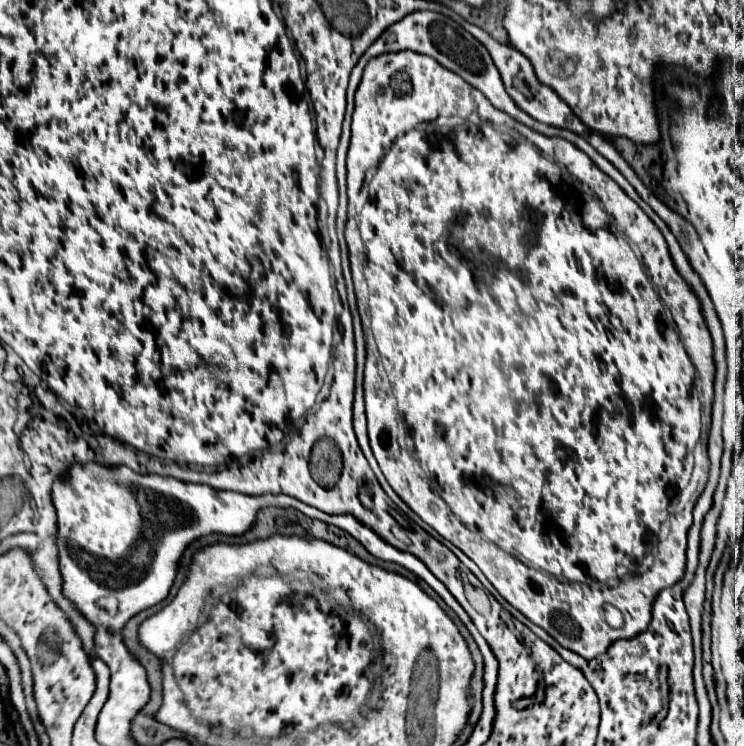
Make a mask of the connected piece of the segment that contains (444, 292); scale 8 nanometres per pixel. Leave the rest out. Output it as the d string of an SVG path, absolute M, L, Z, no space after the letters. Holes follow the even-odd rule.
M415 51L385 53L385 55L379 55L379 57L371 59L369 65L365 67L363 79L361 79L359 89L357 89L357 93L355 93L353 135L351 135L349 155L347 155L347 193L349 193L349 204L345 229L357 231L357 219L349 219L349 211L357 211L357 215L359 215L358 211L360 212L363 208L363 211L361 211L359 231L361 231L361 237L363 237L363 243L365 243L365 253L367 253L369 262L369 269L367 269L366 272L366 281L371 292L371 299L369 299L369 303L359 305L359 313L361 313L363 329L365 329L365 341L367 341L365 407L367 407L367 423L369 423L369 441L371 441L371 449L373 449L373 453L375 453L375 459L377 459L377 463L379 463L379 467L381 467L385 479L387 479L389 485L393 487L393 491L395 491L405 503L409 503L409 507L411 507L427 525L431 525L441 537L445 537L447 541L451 541L451 543L453 543L455 547L459 547L469 559L473 559L473 561L479 565L479 569L485 573L485 577L493 583L493 587L501 593L501 597L505 597L515 609L519 609L519 611L521 611L527 619L531 619L535 625L543 627L543 629L545 629L559 645L563 645L565 649L571 649L571 651L579 653L579 655L585 657L585 659L593 659L593 657L599 657L599 655L607 653L607 649L611 647L613 641L617 641L617 639L631 639L631 637L635 637L637 633L647 631L649 621L651 621L651 605L653 605L657 593L659 593L663 587L675 585L675 583L683 577L683 571L685 571L687 529L691 527L691 521L693 521L693 517L691 517L693 503L689 501L689 503L685 505L685 509L683 509L681 513L677 513L677 515L671 519L671 533L667 535L665 541L659 543L659 553L655 555L653 567L651 567L649 571L637 575L637 573L639 573L639 567L641 567L641 561L643 561L643 559L647 557L647 553L649 553L649 551L647 551L647 545L645 545L645 535L643 535L643 533L647 533L647 529L651 529L651 525L655 523L655 517L661 517L661 515L667 511L667 505L669 505L669 501L671 501L671 493L669 493L669 491L673 491L675 487L677 487L677 489L683 489L685 483L687 483L689 477L691 477L691 469L693 469L693 449L695 449L695 443L697 443L697 439L699 439L699 435L701 435L701 405L699 405L697 391L695 391L695 387L693 387L695 369L697 369L699 379L701 379L701 389L703 389L703 397L705 397L705 407L709 407L711 401L713 401L713 375L715 375L711 335L709 335L709 331L707 331L707 327L705 327L705 321L703 321L703 315L701 315L697 297L693 295L693 291L689 291L689 285L687 285L687 283L683 281L683 277L675 271L673 261L671 261L671 255L669 255L669 249L667 249L667 243L665 243L661 231L659 231L659 229L655 227L655 223L643 213L643 209L641 209L641 207L639 207L639 205L637 205L637 203L635 203L613 179L609 179L609 175L605 175L585 153L581 153L577 147L573 147L573 143L569 143L569 141L565 141L565 139L561 139L561 137L547 137L547 135L541 135L541 133L537 133L537 131L525 127L525 125L519 123L517 119L509 117L505 111L495 109L495 107L491 105L491 101L489 101L481 91L477 91L475 87L471 87L471 85L469 85L465 79L461 79L457 73L445 69L445 67L439 65L433 57L427 57L427 55L421 55L421 53L415 53ZM367 175L373 175L373 179L371 179L371 183L369 183L369 195L368 189L365 186L365 177L367 177ZM617 225L623 229L623 233L629 237L629 241L633 241L633 243L639 247L639 251L641 251L641 255L643 255L643 263L645 263L645 267L647 267L647 271L649 271L649 275L651 275L651 281L653 281L653 285L657 287L657 291L653 291L653 285L649 283L649 277L645 275L645 271L643 271L639 259L635 257L633 249L629 247L629 241L625 239L625 235L621 235L621 229L619 229ZM661 301L671 309L673 319L675 319L677 329L679 329L679 335L681 335L681 341L685 343L685 349L689 351L689 355L685 353L685 349L683 349L683 345L681 345L681 341L679 341L677 331L675 331L673 325L667 321L665 309L663 309L663 303L661 303ZM605 603L611 603L611 605L619 607L619 611L623 613L625 623L623 623L621 629L611 629L611 627L607 625L607 621L605 621L605 609L603 609Z

